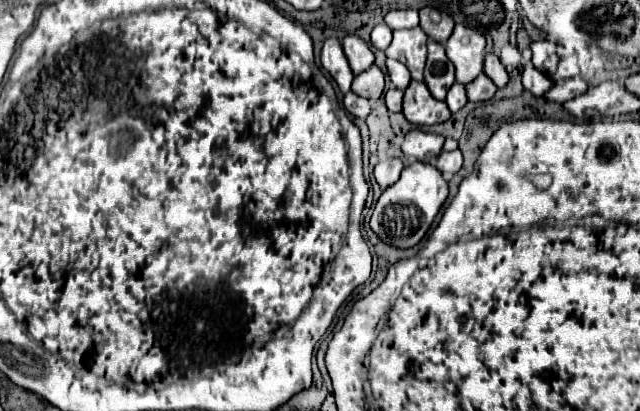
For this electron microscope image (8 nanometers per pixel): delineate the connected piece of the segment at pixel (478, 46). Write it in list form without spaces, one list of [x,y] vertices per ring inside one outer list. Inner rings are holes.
[[[457,24],[451,38],[445,42],[445,50],[455,66],[455,80],[459,84],[469,84],[483,72],[485,38],[477,30]]]

